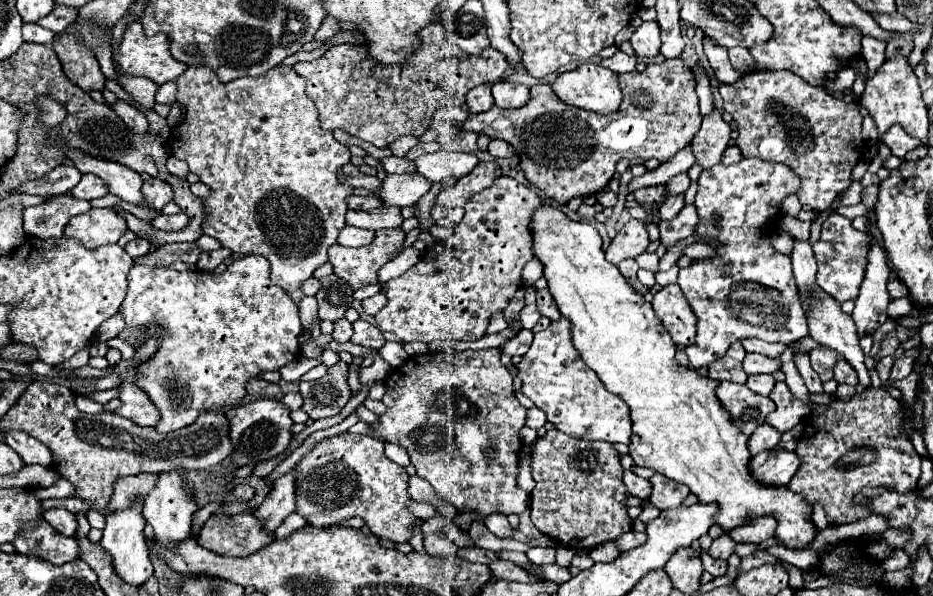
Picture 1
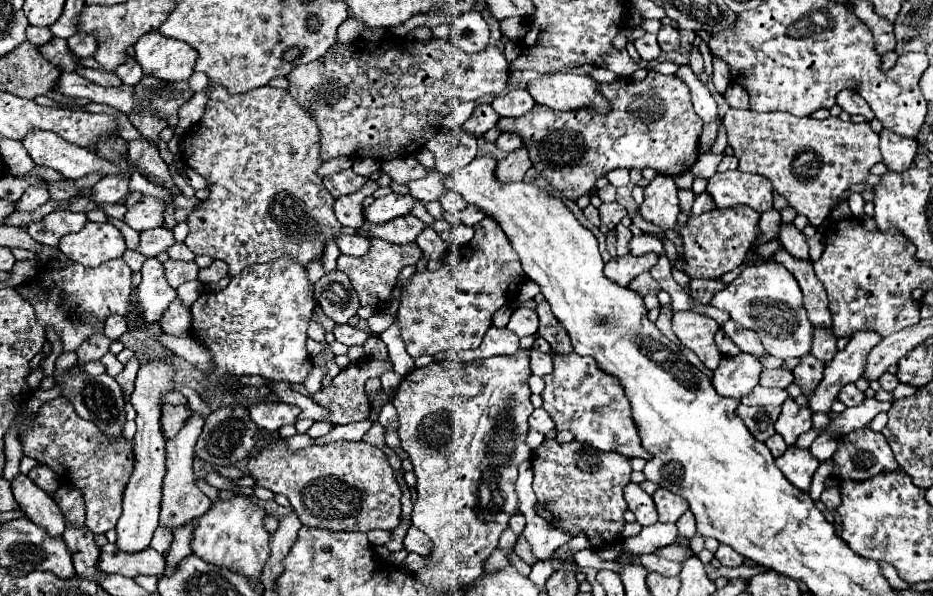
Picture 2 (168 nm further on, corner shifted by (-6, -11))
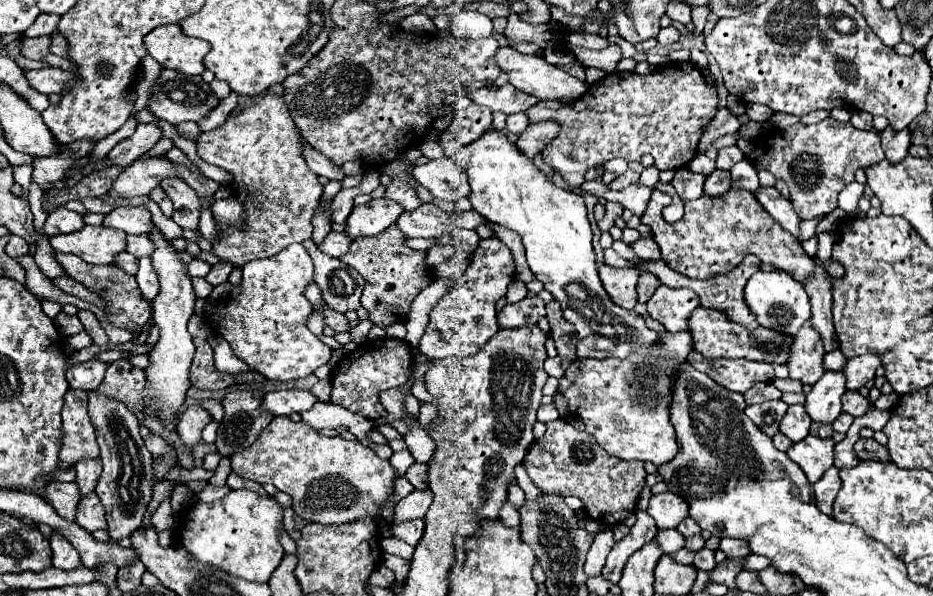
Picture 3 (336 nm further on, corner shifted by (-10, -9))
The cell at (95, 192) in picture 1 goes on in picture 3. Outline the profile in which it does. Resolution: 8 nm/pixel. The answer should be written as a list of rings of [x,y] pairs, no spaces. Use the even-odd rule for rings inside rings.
[[[138,159],[130,167],[126,167],[112,183],[108,195],[110,197],[136,197],[148,195],[164,177],[176,175],[174,167],[166,159]]]

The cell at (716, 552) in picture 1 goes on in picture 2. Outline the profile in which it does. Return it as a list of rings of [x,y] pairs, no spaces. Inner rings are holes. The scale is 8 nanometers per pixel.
[[[720,545],[714,555],[716,555],[716,559],[718,559],[722,565],[726,565],[726,567],[738,567],[738,565],[744,563],[742,555],[738,555],[732,547],[726,547],[726,545]]]

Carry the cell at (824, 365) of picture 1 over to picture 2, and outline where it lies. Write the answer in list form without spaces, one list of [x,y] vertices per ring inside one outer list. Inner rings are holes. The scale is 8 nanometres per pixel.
[[[816,327],[812,333],[812,349],[810,353],[820,359],[822,363],[828,363],[836,355],[836,339],[830,335],[826,327]]]

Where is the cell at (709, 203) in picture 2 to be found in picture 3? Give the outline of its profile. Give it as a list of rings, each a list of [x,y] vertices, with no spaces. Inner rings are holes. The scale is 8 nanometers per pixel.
[[[716,169],[704,181],[704,195],[706,197],[722,197],[730,189],[730,173]]]

